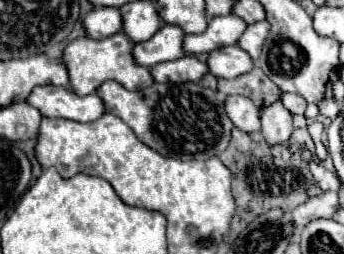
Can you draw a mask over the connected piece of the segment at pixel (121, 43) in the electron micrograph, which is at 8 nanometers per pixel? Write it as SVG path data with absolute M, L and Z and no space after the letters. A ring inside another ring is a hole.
M117 32L117 34L103 38L103 40L91 40L89 36L77 38L65 48L63 62L69 70L71 90L75 90L81 96L97 92L97 88L107 80L115 80L115 82L123 84L127 90L143 90L143 88L149 88L151 84L155 84L149 68L135 62L133 42L123 32Z

